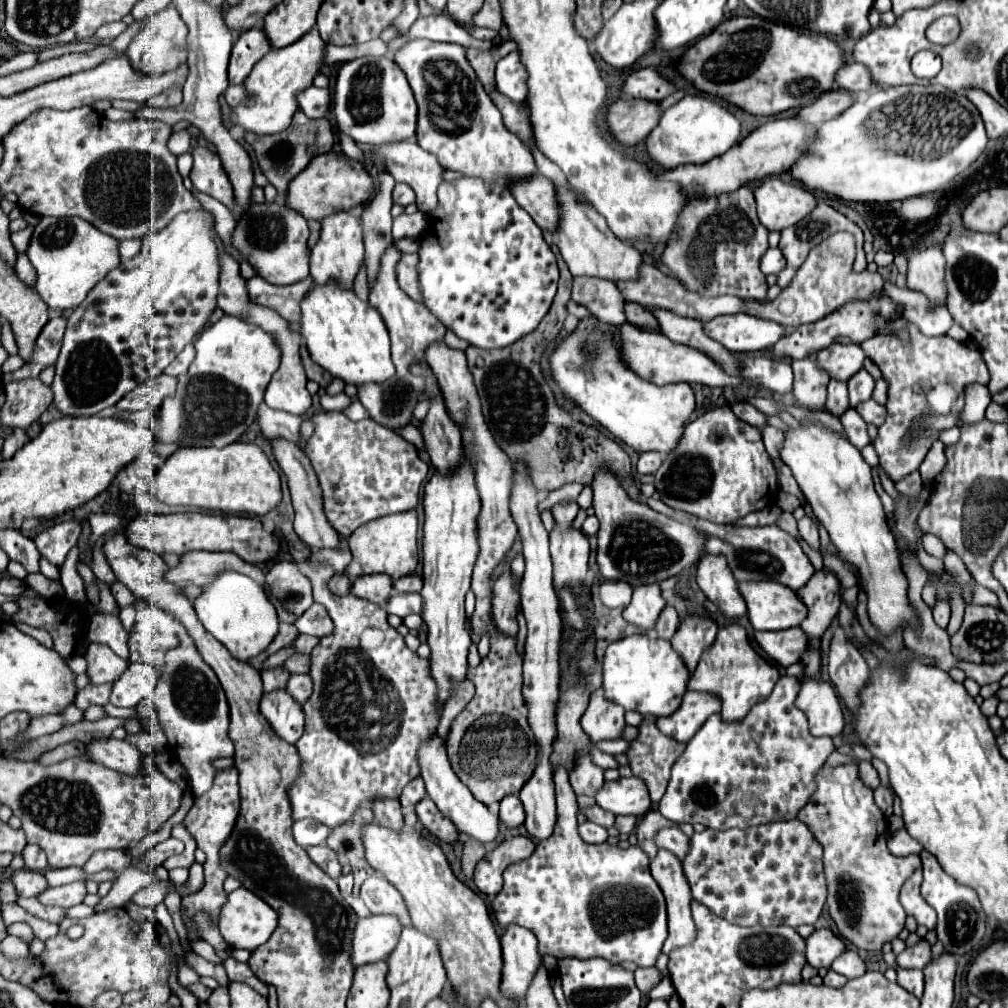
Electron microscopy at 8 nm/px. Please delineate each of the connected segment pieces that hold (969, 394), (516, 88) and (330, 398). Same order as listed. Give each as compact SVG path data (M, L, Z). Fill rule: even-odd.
M970 383L968 387L964 387L964 393L966 393L966 403L964 403L964 409L960 411L960 425L982 421L984 411L992 401L988 387L980 383Z
M512 51L496 63L496 87L514 103L522 103L528 95L528 71L520 63L520 51Z
M338 393L338 395L322 395L320 397L320 403L324 407L324 411L344 411L352 399L346 395L346 393Z

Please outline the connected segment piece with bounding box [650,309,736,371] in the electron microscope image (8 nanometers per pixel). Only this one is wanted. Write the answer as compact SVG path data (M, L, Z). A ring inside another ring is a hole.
M650 309L650 311L660 321L660 329L668 339L672 339L680 345L696 347L698 351L712 355L712 359L716 359L716 363L720 363L724 367L724 371L732 371L732 367L736 367L736 355L730 353L728 349L724 349L714 339L710 339L704 333L700 321L680 317L680 315L674 315L670 311L664 311L664 309Z

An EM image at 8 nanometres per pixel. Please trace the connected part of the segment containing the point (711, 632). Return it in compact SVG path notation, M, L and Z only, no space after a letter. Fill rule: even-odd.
M696 613L684 617L682 623L678 625L676 635L672 635L672 647L682 655L690 673L694 673L702 651L712 645L716 633L718 633L716 621Z

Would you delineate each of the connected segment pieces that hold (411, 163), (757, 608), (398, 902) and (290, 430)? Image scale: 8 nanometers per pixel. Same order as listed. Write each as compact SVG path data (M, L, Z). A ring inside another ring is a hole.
M414 139L400 141L400 143L380 145L380 147L376 147L376 155L384 161L384 167L394 175L396 181L408 183L408 185L414 189L414 193L416 193L416 205L418 205L418 209L420 209L422 213L432 213L432 211L438 207L436 191L438 191L440 183L444 181L444 179L442 179L444 169L440 167L440 163L436 161L434 155L428 155Z
M774 581L740 583L740 593L748 605L748 619L758 631L798 627L806 617L804 603L786 585Z
M374 875L374 877L366 879L362 883L360 897L374 915L394 915L400 919L402 927L412 927L412 921L410 921L408 909L404 907L402 895L384 877Z
M266 403L260 405L258 415L260 415L260 427L262 427L264 437L268 437L268 439L272 439L272 437L292 439L294 443L298 443L298 447L304 449L306 439L302 439L302 435L300 435L302 417L286 413L286 411L270 409Z

